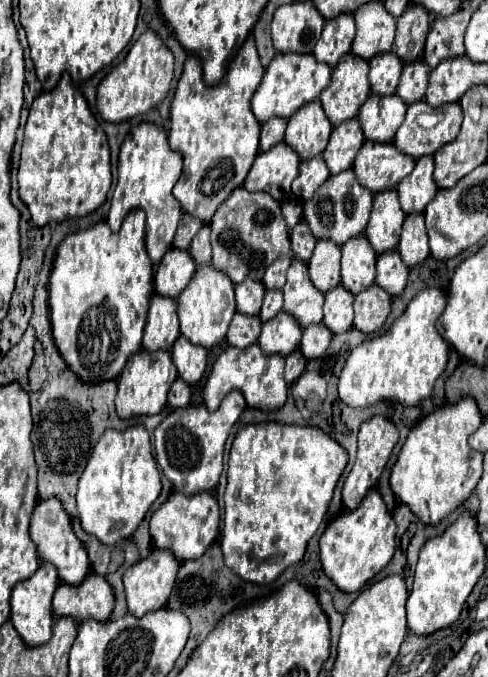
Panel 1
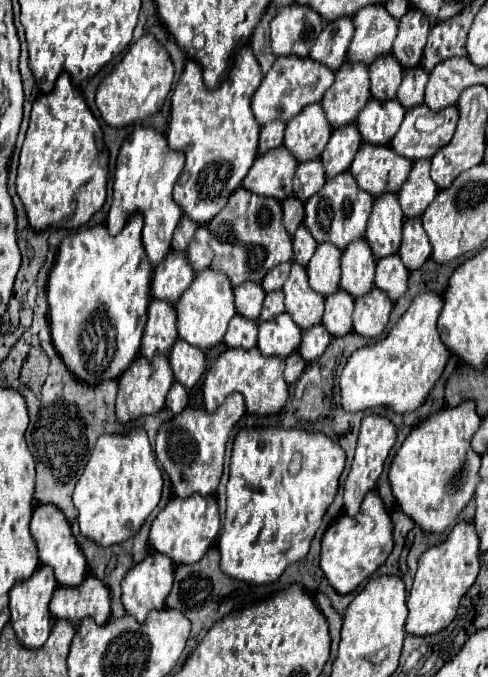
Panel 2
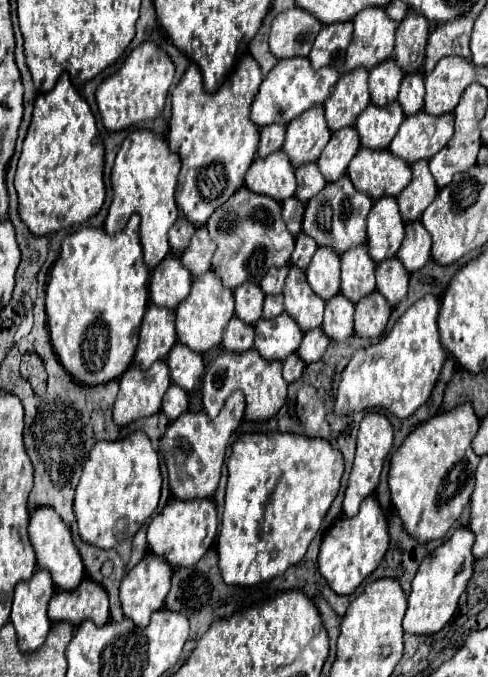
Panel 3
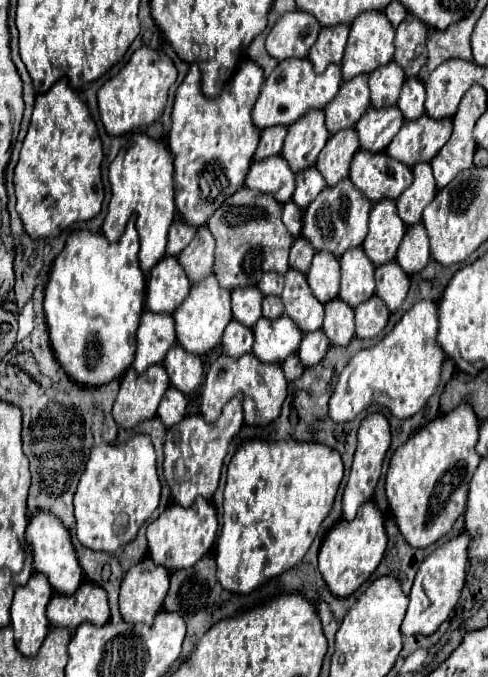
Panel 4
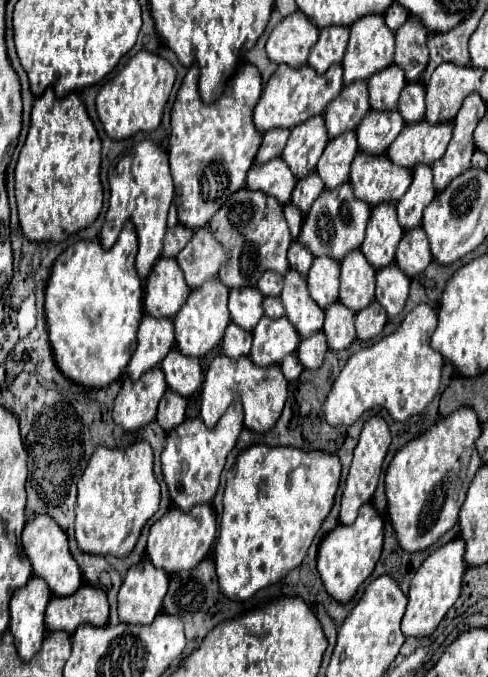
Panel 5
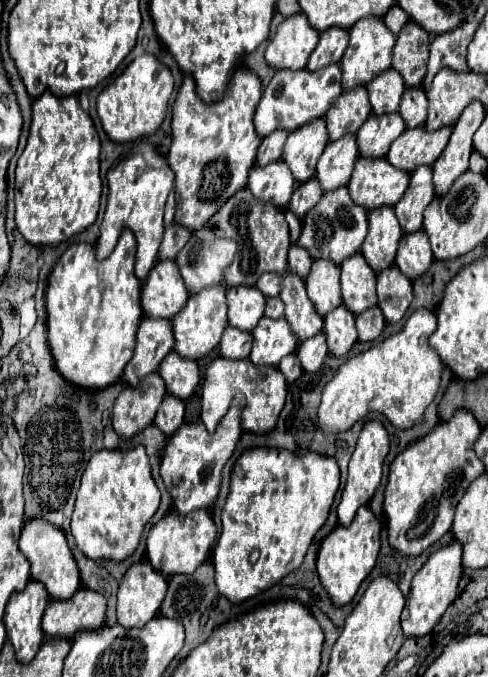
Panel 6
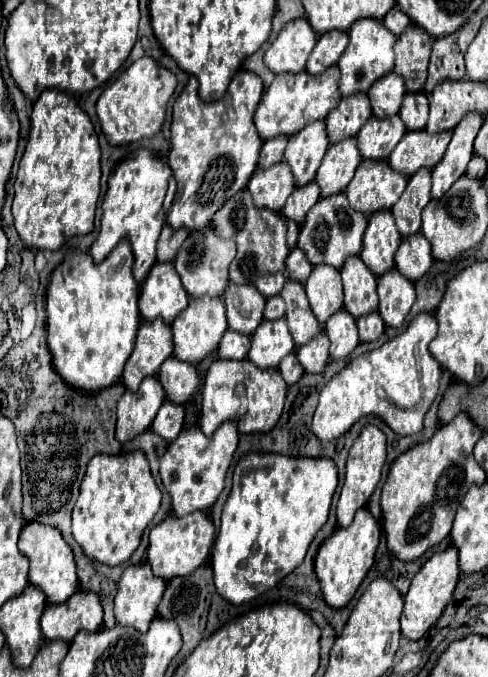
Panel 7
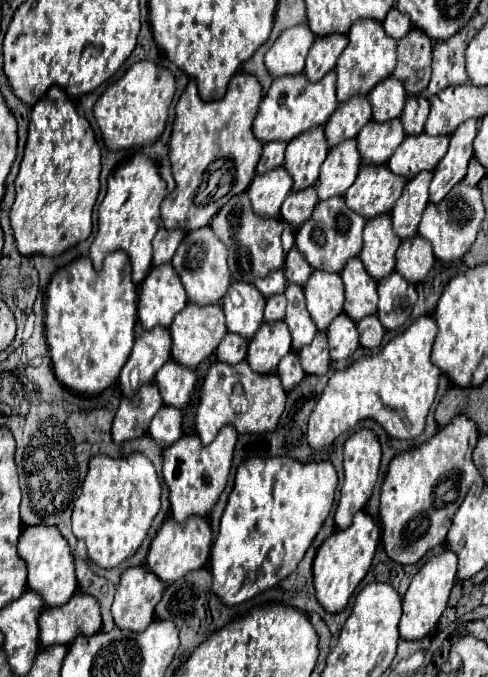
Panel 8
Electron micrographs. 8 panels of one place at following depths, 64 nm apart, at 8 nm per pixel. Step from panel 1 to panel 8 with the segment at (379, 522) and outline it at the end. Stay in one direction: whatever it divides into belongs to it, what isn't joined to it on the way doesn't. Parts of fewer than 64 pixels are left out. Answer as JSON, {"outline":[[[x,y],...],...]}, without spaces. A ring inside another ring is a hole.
{"outline":[[[360,510],[354,516],[350,528],[336,530],[318,548],[318,554],[314,558],[314,586],[316,586],[316,598],[328,612],[340,612],[348,604],[352,592],[362,582],[372,564],[378,540],[380,540],[380,526],[372,520],[368,512]]]}

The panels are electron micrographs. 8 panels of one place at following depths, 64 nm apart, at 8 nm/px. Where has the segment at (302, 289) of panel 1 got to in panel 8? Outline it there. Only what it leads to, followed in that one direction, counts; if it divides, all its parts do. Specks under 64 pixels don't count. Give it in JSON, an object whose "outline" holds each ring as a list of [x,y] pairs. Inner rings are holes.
{"outline":[[[288,284],[284,296],[288,300],[284,322],[288,324],[290,334],[292,334],[292,348],[300,350],[302,346],[312,342],[312,338],[316,336],[318,328],[316,328],[316,324],[312,322],[308,310],[306,310],[306,300],[304,300],[302,286]]]}

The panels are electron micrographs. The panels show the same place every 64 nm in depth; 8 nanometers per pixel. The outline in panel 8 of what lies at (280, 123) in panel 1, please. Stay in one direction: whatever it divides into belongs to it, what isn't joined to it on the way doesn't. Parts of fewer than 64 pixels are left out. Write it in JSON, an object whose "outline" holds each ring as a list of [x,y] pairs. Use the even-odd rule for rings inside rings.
{"outline":[[[272,140],[272,144],[264,144],[264,152],[262,152],[262,158],[260,158],[256,170],[260,174],[264,174],[276,166],[282,166],[284,150],[286,150],[286,144],[280,144],[280,140]]]}

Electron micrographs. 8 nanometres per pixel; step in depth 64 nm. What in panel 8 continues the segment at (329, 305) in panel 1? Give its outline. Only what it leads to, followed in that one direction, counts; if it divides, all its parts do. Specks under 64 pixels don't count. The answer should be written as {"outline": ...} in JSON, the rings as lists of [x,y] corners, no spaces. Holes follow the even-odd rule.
{"outline":[[[338,314],[326,330],[330,342],[330,358],[344,360],[348,358],[360,344],[358,344],[358,330],[356,322],[346,314]]]}

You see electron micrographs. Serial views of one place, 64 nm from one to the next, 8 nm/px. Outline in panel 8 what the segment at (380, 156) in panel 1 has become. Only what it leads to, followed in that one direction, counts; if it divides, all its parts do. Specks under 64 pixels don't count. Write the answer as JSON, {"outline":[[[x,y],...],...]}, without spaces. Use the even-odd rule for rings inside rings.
{"outline":[[[362,164],[356,184],[344,194],[348,208],[364,218],[390,214],[394,202],[400,198],[406,178],[390,172],[386,164]]]}

